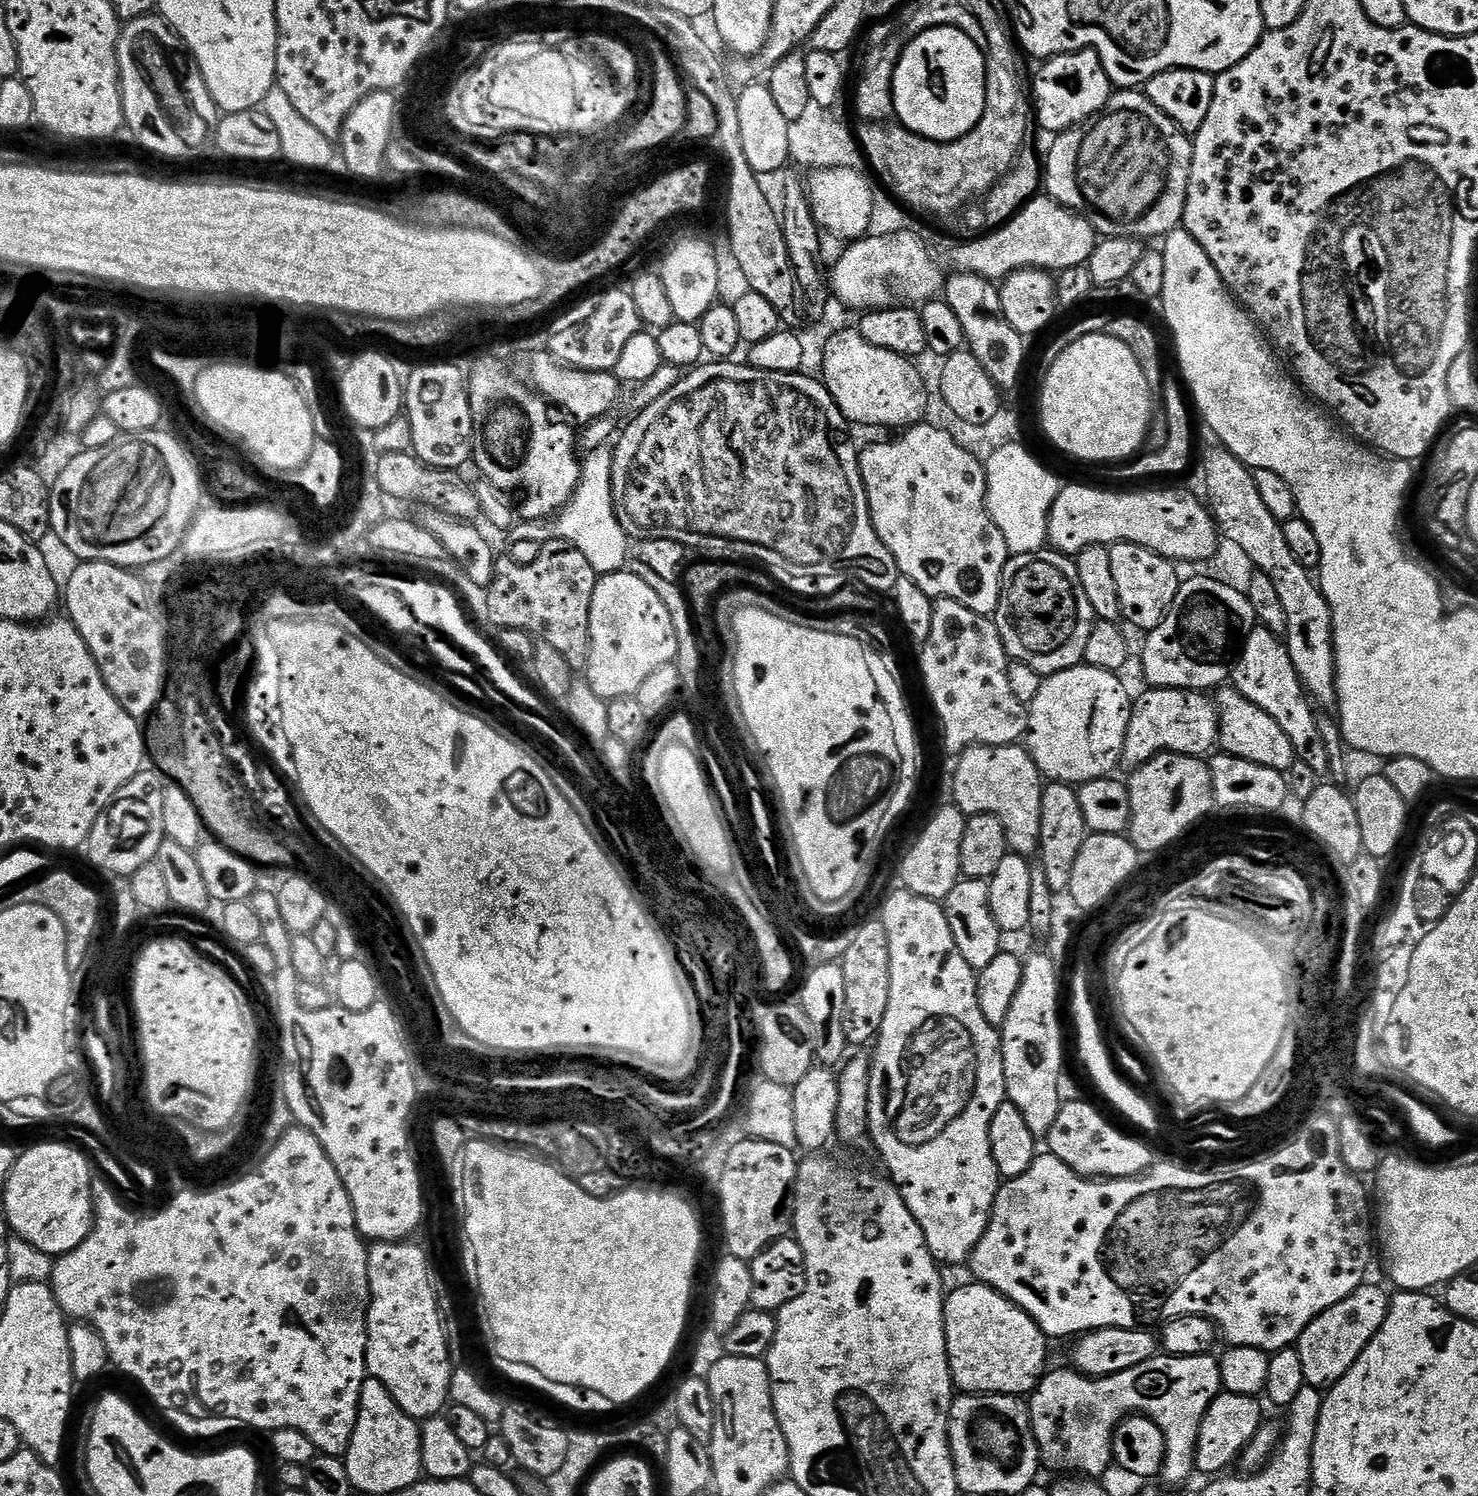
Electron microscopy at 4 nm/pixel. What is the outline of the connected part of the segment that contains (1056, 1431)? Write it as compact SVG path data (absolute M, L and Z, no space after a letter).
M1157 1354L1130 1370L1122 1370L1113 1376L1084 1376L1075 1370L1052 1372L1041 1379L1030 1396L1032 1433L1040 1451L1040 1462L1045 1469L1053 1468L1062 1474L1079 1474L1084 1478L1100 1478L1113 1467L1112 1436L1121 1420L1133 1414L1143 1414L1159 1426L1166 1438L1169 1457L1176 1456L1176 1476L1184 1480L1196 1472L1196 1447L1202 1418L1212 1405L1214 1397L1220 1395L1220 1366L1215 1355L1169 1356Z

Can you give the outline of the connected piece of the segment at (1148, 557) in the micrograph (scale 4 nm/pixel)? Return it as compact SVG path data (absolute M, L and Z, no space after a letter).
M1114 544L1110 548L1110 566L1114 570L1114 583L1118 586L1120 615L1129 620L1144 634L1157 628L1168 613L1182 583L1182 576L1176 573L1177 565L1164 556L1137 544Z

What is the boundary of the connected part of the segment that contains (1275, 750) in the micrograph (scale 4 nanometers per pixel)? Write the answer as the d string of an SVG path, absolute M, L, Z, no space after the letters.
M1224 686L1215 693L1216 707L1220 709L1219 747L1229 756L1237 756L1246 762L1254 762L1258 766L1266 766L1270 770L1287 773L1297 763L1294 746L1290 746L1290 738L1282 731L1282 726L1266 714L1266 710L1258 710L1254 702L1240 695L1235 687Z

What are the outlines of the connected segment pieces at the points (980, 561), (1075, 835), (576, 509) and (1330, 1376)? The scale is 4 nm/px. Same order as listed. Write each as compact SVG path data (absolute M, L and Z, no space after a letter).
M926 422L914 424L903 434L897 436L900 437L897 440L890 441L889 444L872 444L865 452L863 449L859 453L860 473L866 490L870 518L878 538L886 546L886 550L890 550L890 554L894 554L896 564L900 568L901 577L912 580L928 596L941 600L953 600L970 610L974 610L974 614L979 616L995 617L996 608L1000 604L1002 574L1004 568L1008 565L1010 553L1006 546L1006 538L1002 538L1002 530L998 530L998 526L992 523L992 517L988 514L986 503L988 478L984 474L984 464L976 457L971 456L962 446L958 446L958 442L954 442L954 438L950 434L946 434L946 430L938 430Z
M1045 783L1040 815L1038 858L1045 867L1046 885L1053 894L1067 893L1074 864L1089 833L1088 824L1082 818L1082 802L1078 802L1077 789L1070 784Z
M605 446L593 448L587 453L588 457L583 457L578 486L554 520L555 535L582 550L586 562L590 562L598 574L621 571L630 560L630 536L612 497L612 454L613 449Z
M1372 1283L1361 1284L1358 1290L1354 1290L1354 1294L1342 1298L1342 1302L1318 1314L1318 1318L1314 1318L1310 1326L1306 1326L1306 1330L1296 1341L1294 1347L1302 1358L1302 1374L1307 1387L1327 1390L1337 1384L1348 1373L1350 1366L1358 1362L1362 1350L1366 1350L1374 1334L1378 1334L1382 1322L1386 1322L1389 1293L1384 1293L1378 1285Z

